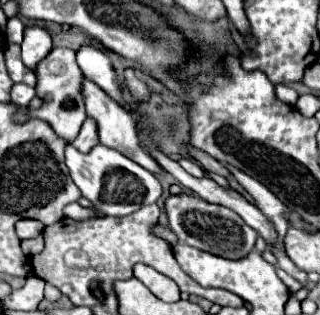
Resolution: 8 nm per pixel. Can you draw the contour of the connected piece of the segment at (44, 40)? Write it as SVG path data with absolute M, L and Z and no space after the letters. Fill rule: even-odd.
M38 26L26 28L24 42L22 42L22 62L30 70L36 70L38 62L42 62L42 58L48 56L50 50L52 50L52 40L44 28Z

